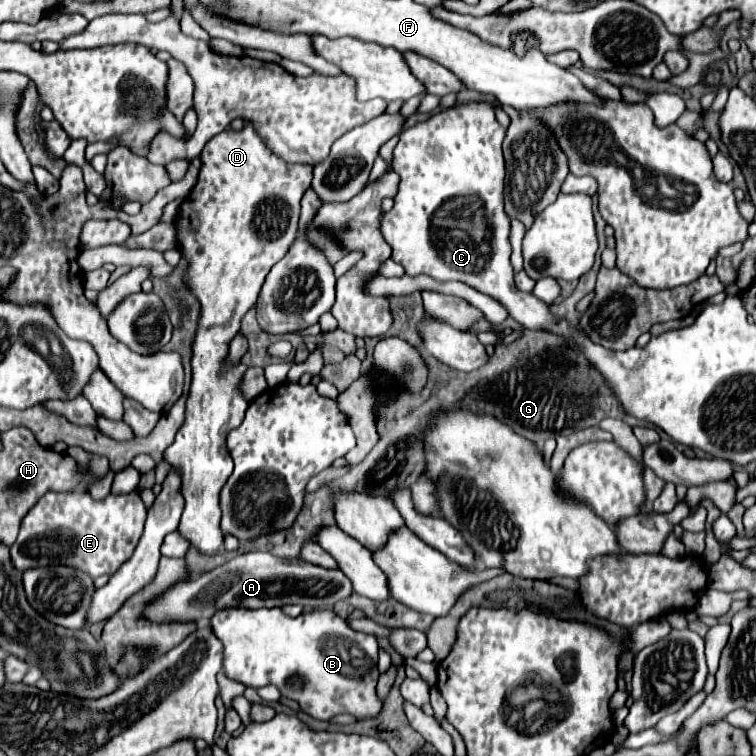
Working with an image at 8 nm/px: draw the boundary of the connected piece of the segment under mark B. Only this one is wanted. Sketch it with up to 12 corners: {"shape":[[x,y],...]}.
{"shape":[[223,610],[227,678],[315,720],[383,708],[377,638],[331,610]]}

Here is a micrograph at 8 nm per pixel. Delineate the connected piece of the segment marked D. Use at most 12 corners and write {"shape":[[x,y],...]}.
{"shape":[[223,130],[175,226],[203,310],[179,534],[223,548],[225,440],[249,406],[223,358],[297,238],[313,166]]}

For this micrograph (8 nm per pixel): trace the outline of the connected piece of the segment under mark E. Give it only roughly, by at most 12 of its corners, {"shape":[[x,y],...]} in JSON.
{"shape":[[47,492],[11,564],[111,576],[143,532],[139,492]]}

